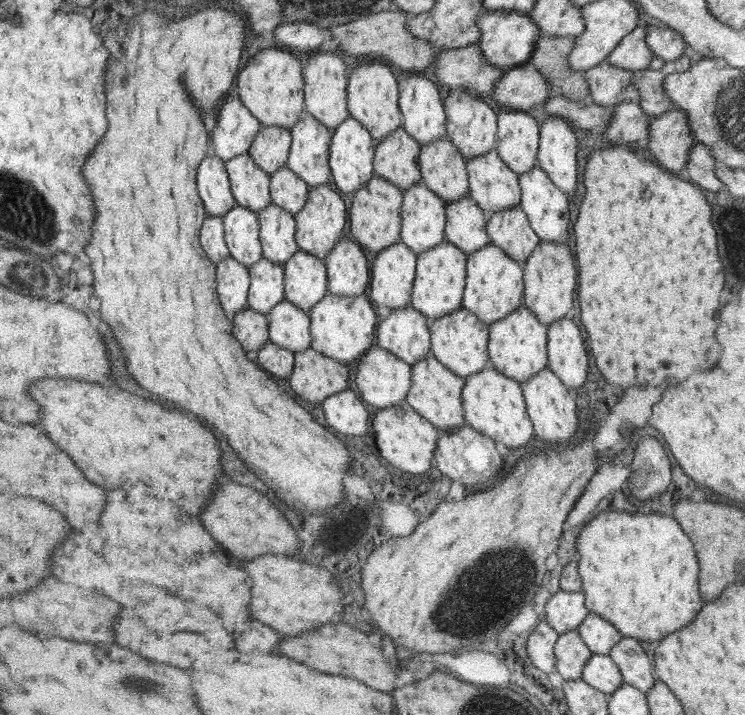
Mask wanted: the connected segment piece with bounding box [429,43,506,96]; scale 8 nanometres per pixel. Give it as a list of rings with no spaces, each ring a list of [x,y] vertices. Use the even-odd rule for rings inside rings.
[[[475,43],[468,47],[440,51],[429,70],[436,70],[439,83],[450,89],[468,89],[474,94],[492,94],[495,84],[506,70],[486,61],[481,48]]]

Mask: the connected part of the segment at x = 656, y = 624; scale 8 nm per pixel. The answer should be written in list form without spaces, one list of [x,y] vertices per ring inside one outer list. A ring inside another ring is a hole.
[[[617,505],[608,510],[610,512],[602,512],[596,518],[589,517],[575,541],[576,550],[580,554],[577,567],[586,608],[611,622],[624,637],[657,643],[666,634],[690,624],[702,608],[694,544],[682,532],[678,522],[670,516],[638,512],[630,514],[628,511],[620,510]]]

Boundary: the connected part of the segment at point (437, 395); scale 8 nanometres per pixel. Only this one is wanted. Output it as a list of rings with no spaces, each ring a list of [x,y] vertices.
[[[434,355],[428,359],[422,359],[413,366],[413,388],[404,398],[426,420],[437,425],[443,431],[450,431],[456,427],[466,426],[463,407],[465,379],[453,373],[446,365],[443,365]]]

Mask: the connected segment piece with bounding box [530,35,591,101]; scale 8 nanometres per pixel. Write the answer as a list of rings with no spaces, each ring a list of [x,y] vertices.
[[[542,35],[537,40],[530,64],[549,80],[551,92],[555,96],[578,101],[591,92],[584,72],[569,66],[569,56],[573,51],[575,39],[569,36]]]

